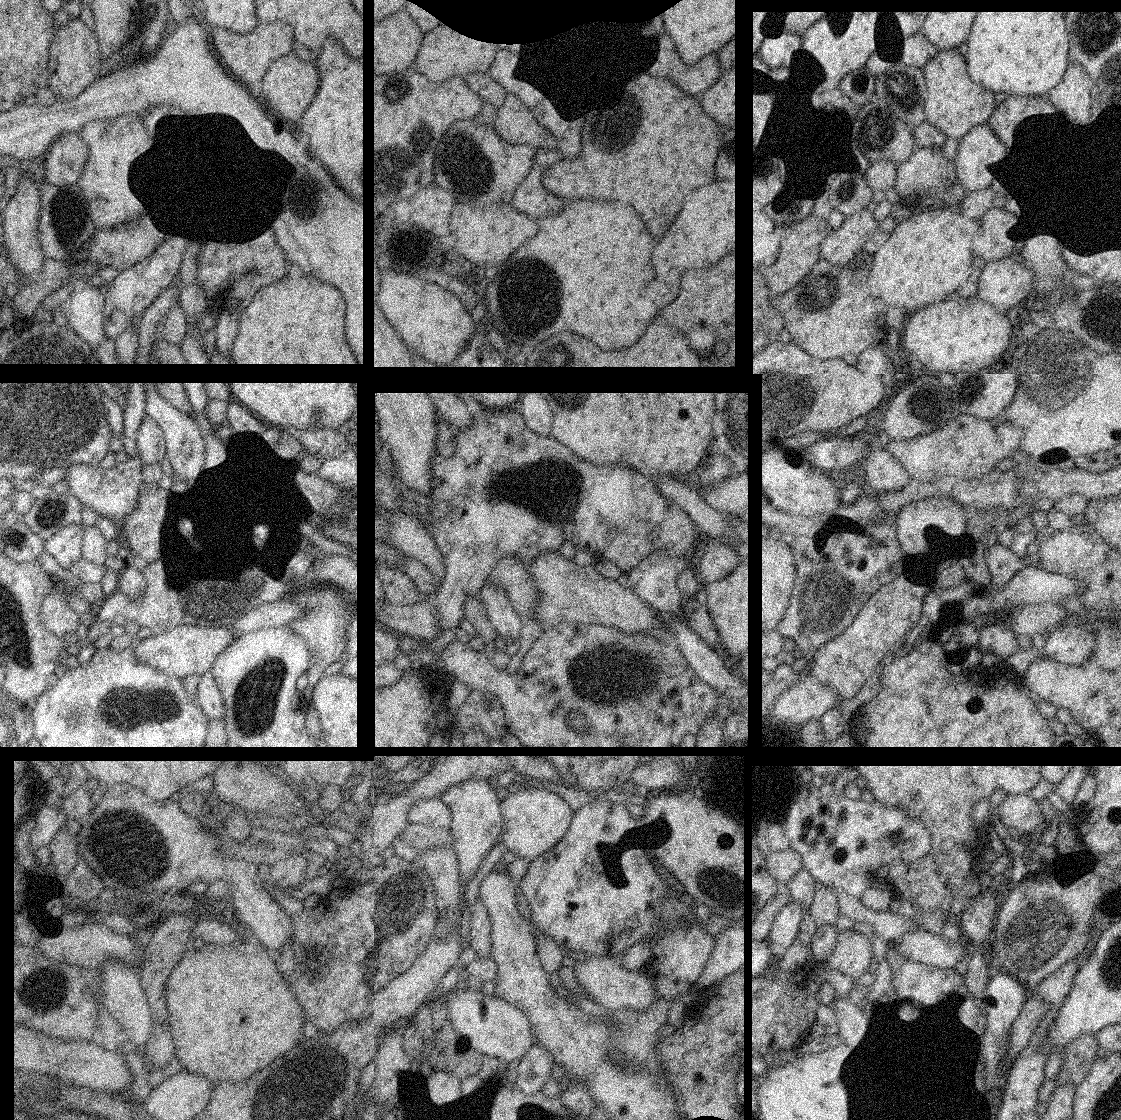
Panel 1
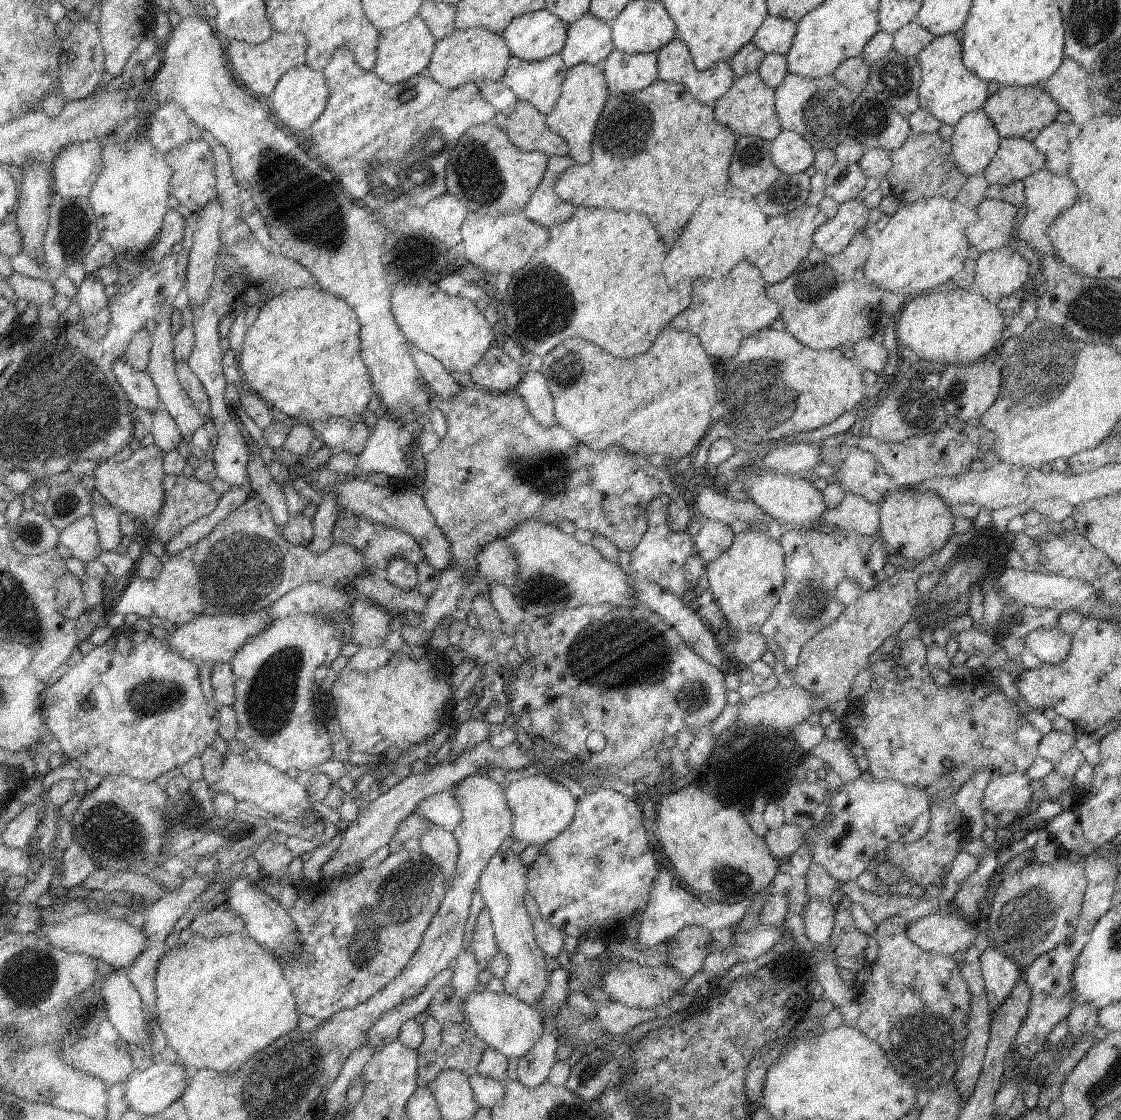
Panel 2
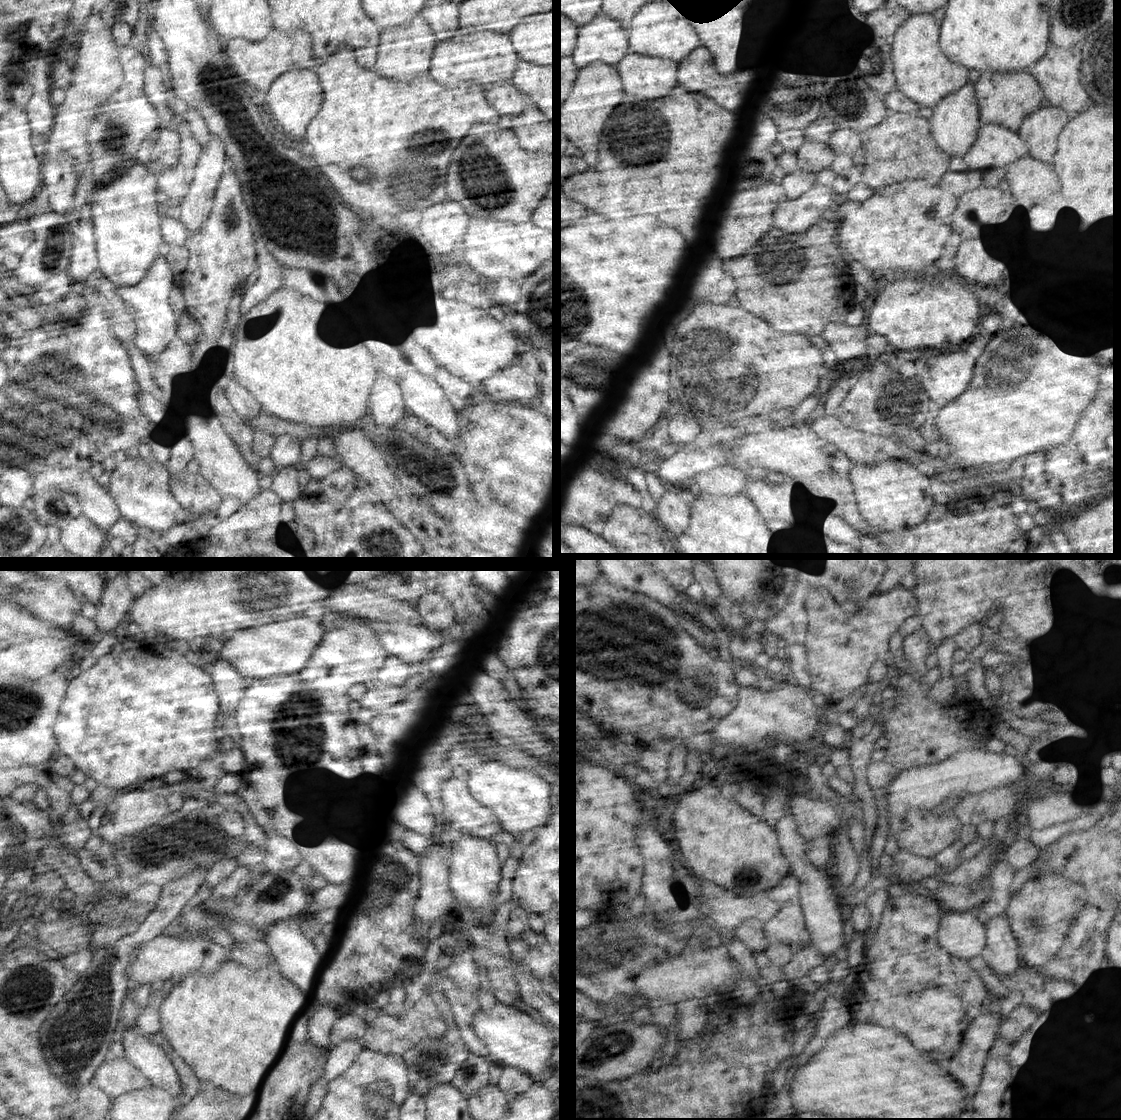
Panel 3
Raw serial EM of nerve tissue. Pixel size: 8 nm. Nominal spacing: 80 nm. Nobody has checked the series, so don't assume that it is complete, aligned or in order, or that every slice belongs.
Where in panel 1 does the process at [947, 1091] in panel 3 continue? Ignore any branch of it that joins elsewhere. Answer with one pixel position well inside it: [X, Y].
[837, 1092]

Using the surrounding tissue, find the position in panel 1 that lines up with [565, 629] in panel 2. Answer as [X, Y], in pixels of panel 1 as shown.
[566, 648]

